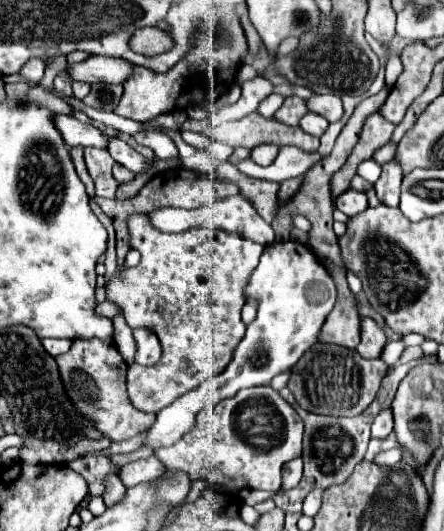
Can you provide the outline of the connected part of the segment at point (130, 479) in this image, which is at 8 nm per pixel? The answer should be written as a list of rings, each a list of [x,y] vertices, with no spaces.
[[[152,455],[152,457],[138,459],[138,461],[132,461],[132,463],[124,465],[120,479],[122,479],[122,483],[126,487],[134,487],[134,485],[138,485],[142,481],[152,481],[152,479],[160,477],[164,473],[164,469],[166,467],[162,465],[162,461]]]

